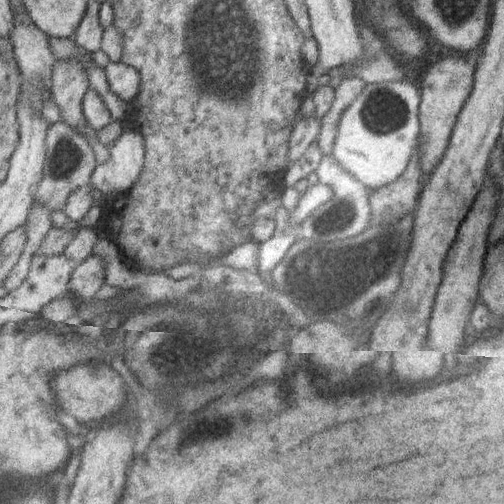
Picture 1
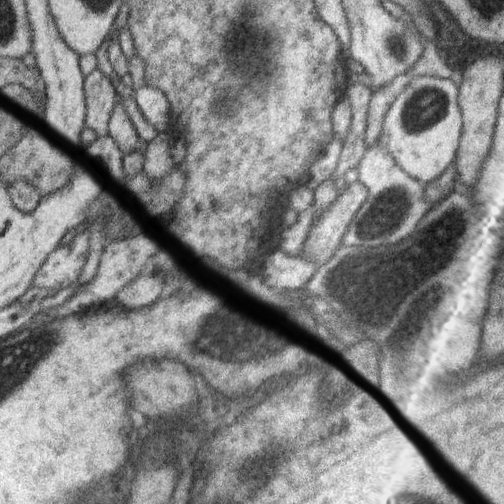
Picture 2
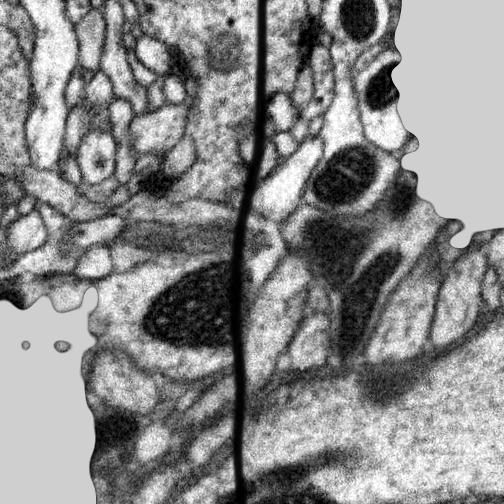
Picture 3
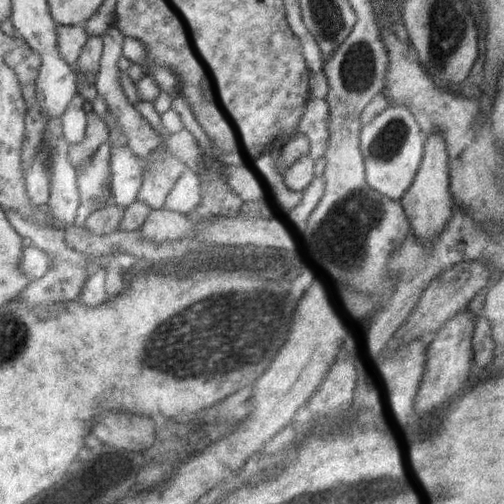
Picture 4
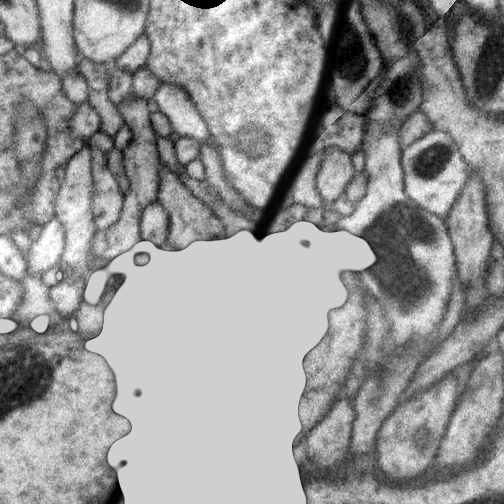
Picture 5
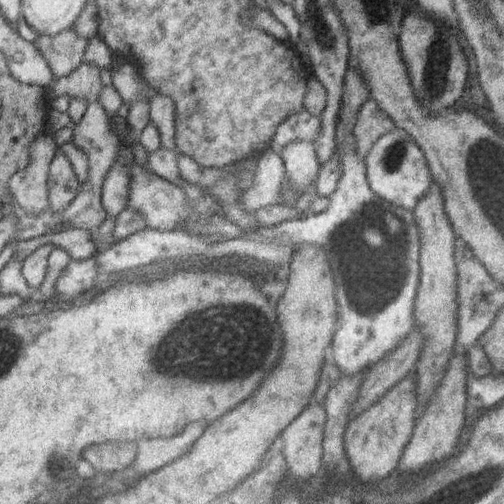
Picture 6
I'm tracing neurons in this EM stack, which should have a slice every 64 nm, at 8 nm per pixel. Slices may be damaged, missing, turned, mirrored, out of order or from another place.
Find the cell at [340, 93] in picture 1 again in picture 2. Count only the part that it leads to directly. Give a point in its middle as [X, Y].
[381, 102]

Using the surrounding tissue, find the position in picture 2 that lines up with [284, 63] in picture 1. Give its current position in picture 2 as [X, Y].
[319, 63]

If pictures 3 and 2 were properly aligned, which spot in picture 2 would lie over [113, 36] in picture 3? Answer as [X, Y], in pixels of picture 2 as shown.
[117, 93]

